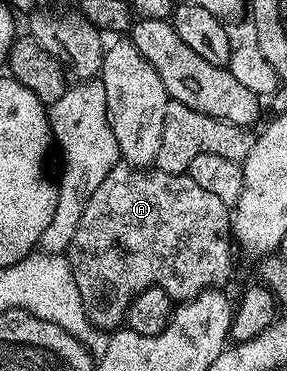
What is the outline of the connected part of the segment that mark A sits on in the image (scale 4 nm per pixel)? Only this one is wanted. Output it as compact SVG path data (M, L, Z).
M117 162L102 178L102 186L90 194L90 202L86 202L86 210L82 210L82 218L78 222L78 230L74 230L74 238L70 242L66 253L68 265L72 268L74 282L78 282L80 297L87 305L89 321L101 330L116 330L124 324L124 314L128 311L130 302L139 292L147 288L161 288L176 302L187 302L192 300L199 292L219 289L232 276L232 248L234 249L234 233L232 230L232 218L229 205L223 204L215 194L210 194L194 182L186 174L179 172L161 172L159 170L145 170L133 168L123 162Z

